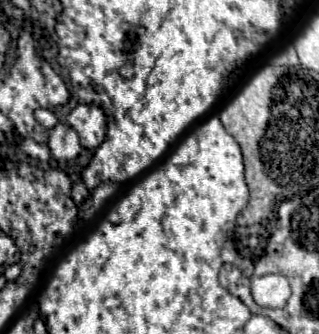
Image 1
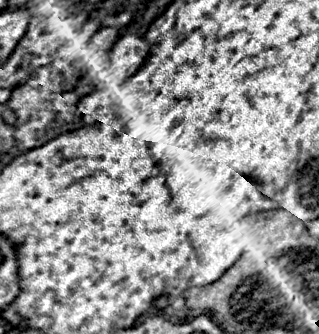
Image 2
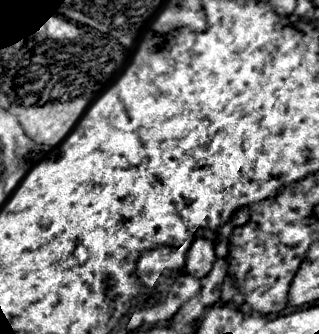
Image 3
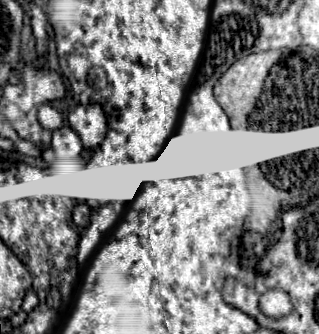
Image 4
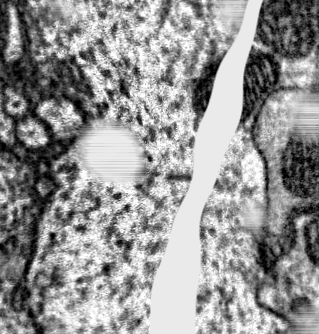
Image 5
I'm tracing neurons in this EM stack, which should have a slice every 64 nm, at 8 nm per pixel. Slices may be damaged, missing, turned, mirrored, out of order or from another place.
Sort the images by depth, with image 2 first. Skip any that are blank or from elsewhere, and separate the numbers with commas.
2, 3, 5, 4, 1

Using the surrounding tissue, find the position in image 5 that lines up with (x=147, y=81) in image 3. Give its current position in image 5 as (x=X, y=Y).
(x=238, y=223)

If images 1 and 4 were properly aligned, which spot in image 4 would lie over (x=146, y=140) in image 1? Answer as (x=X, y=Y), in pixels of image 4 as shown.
(x=147, y=127)

